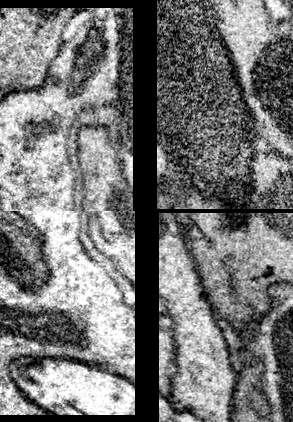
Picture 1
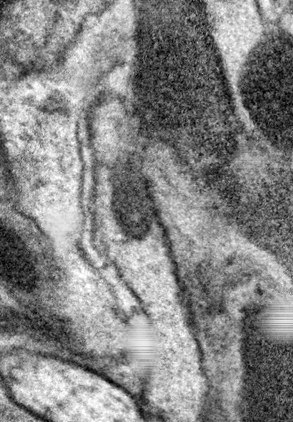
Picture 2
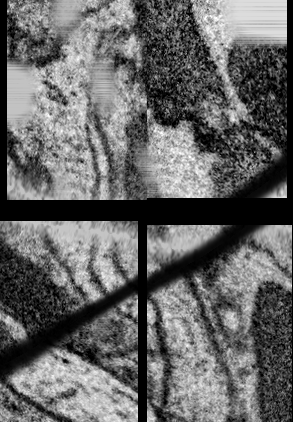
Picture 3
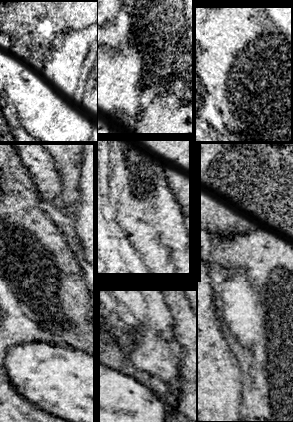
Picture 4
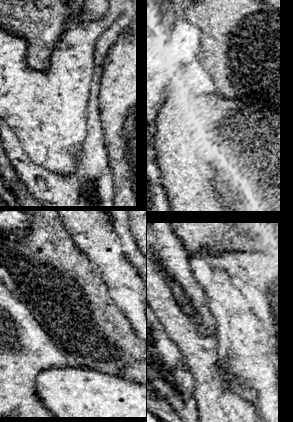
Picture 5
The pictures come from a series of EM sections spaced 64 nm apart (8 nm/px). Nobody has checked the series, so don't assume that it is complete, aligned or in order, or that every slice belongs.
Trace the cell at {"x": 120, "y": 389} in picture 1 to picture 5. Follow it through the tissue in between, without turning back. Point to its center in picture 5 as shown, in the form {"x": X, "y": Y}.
{"x": 97, "y": 404}

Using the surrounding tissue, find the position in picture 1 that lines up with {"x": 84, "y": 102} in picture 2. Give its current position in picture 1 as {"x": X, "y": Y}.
{"x": 70, "y": 111}

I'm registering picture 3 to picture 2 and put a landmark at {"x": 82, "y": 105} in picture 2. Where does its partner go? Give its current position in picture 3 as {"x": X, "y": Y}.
{"x": 89, "y": 108}

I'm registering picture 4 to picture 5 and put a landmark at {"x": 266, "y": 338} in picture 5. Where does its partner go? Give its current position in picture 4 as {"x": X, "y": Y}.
{"x": 257, "y": 308}

